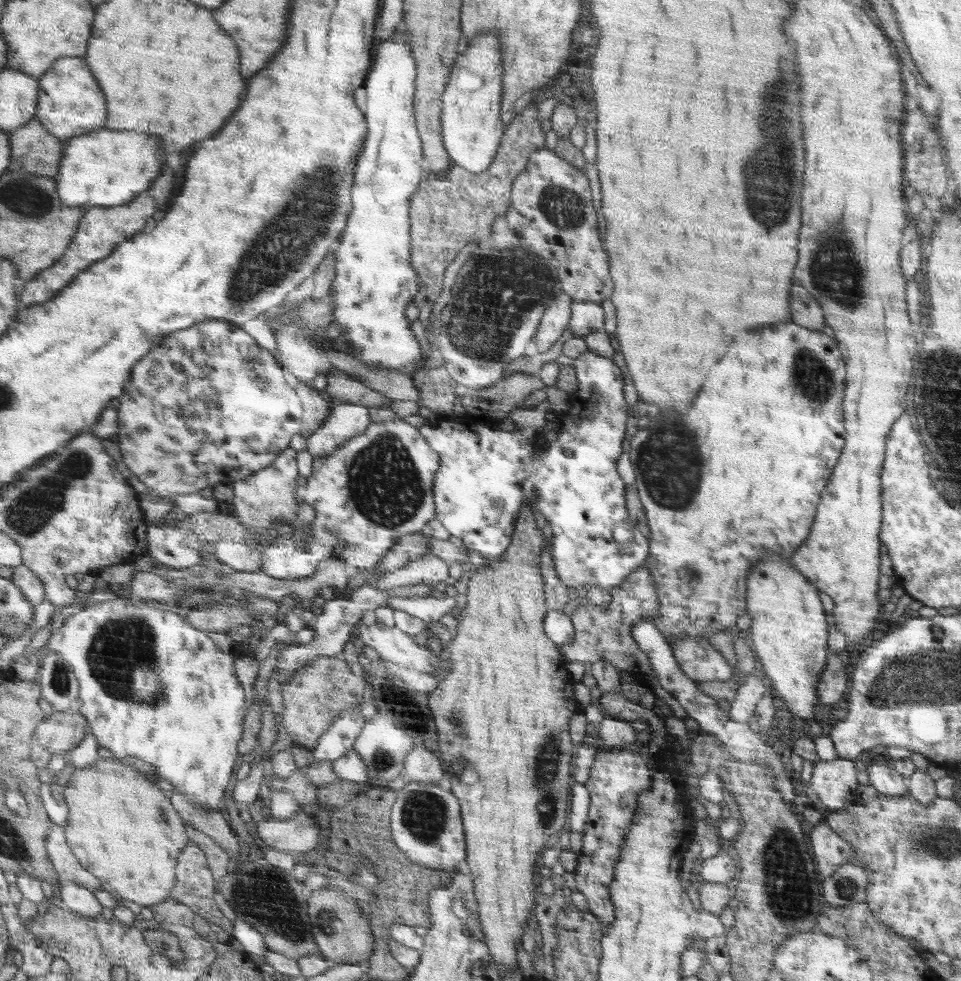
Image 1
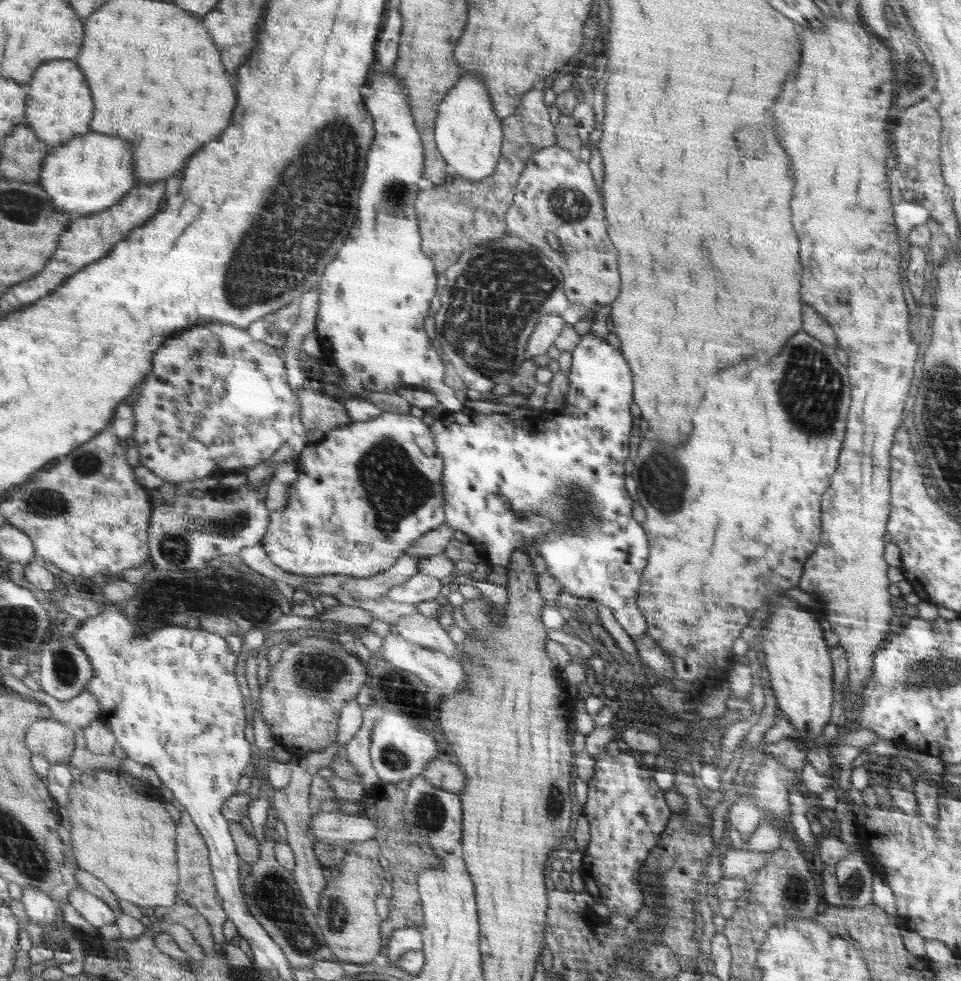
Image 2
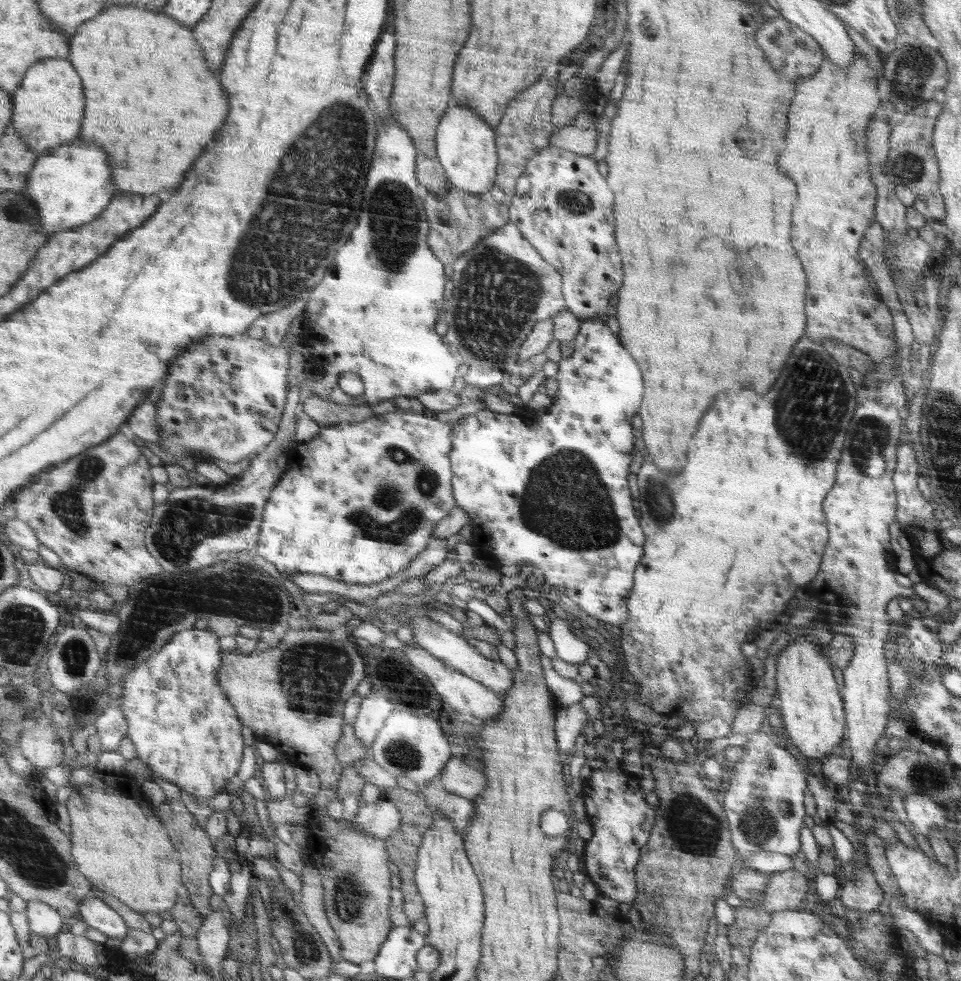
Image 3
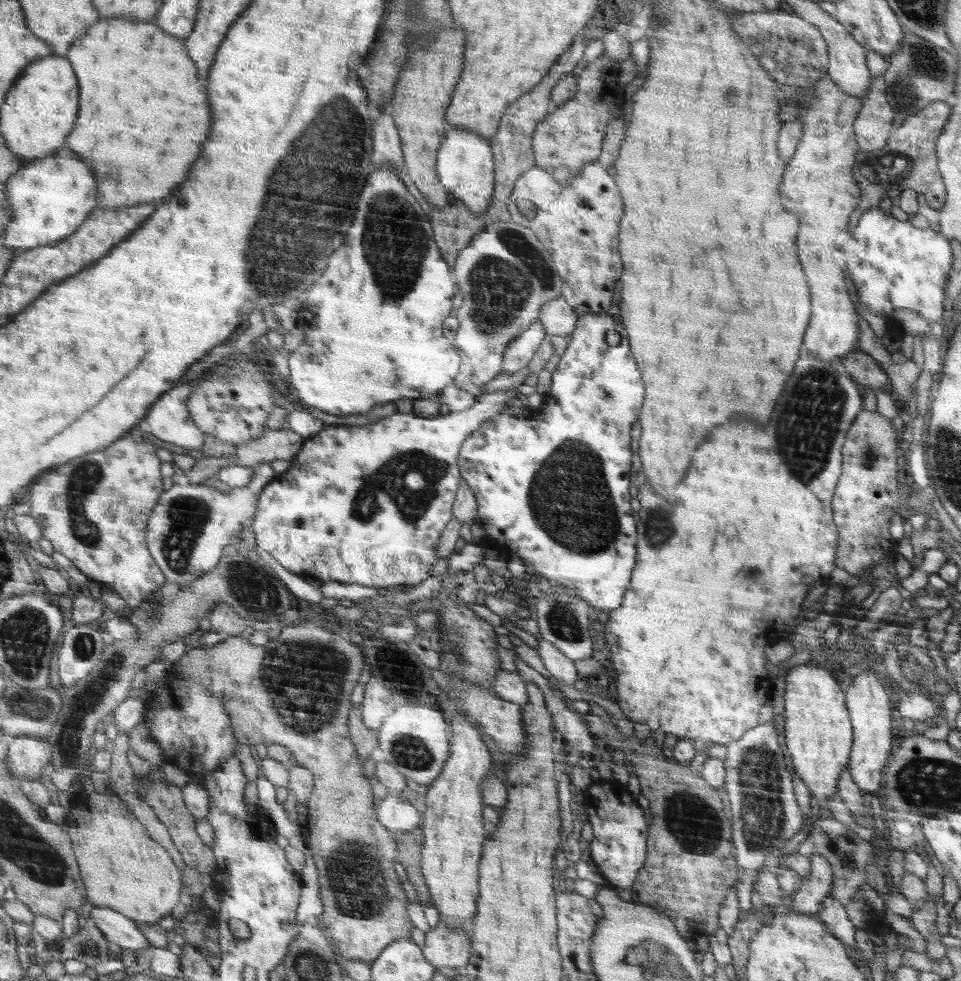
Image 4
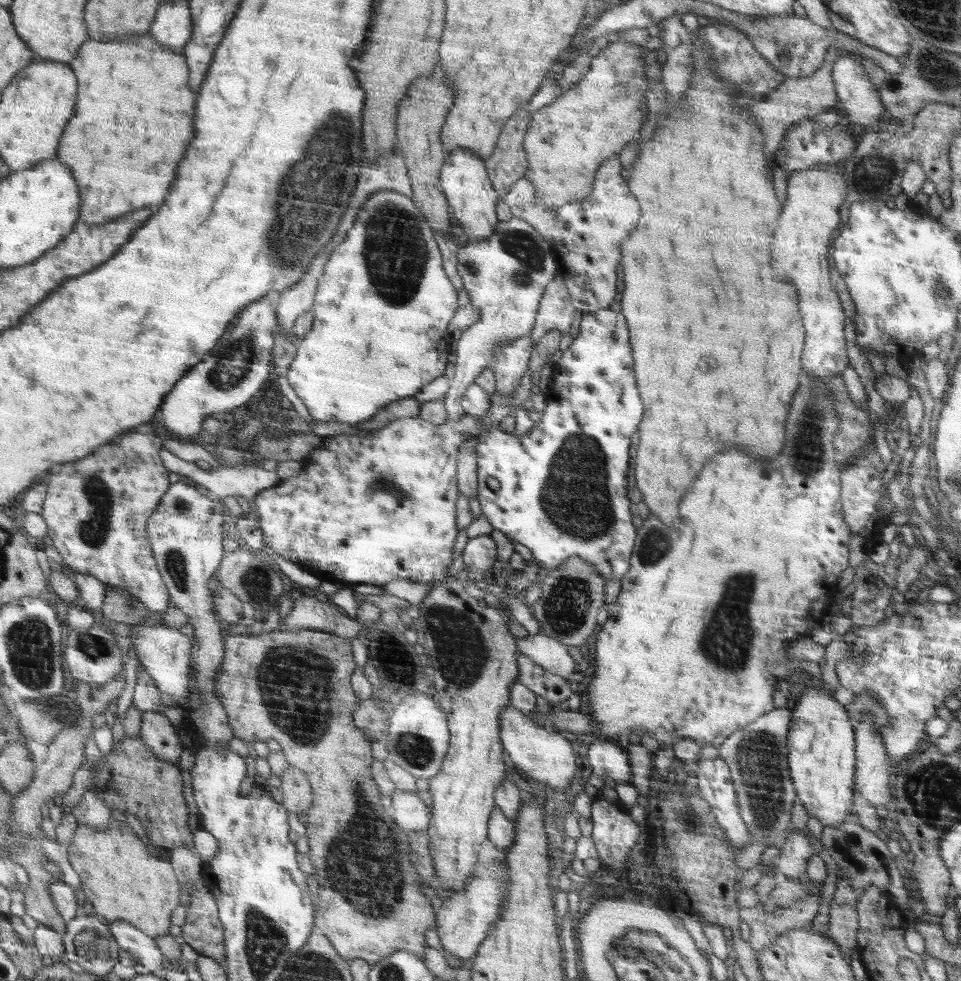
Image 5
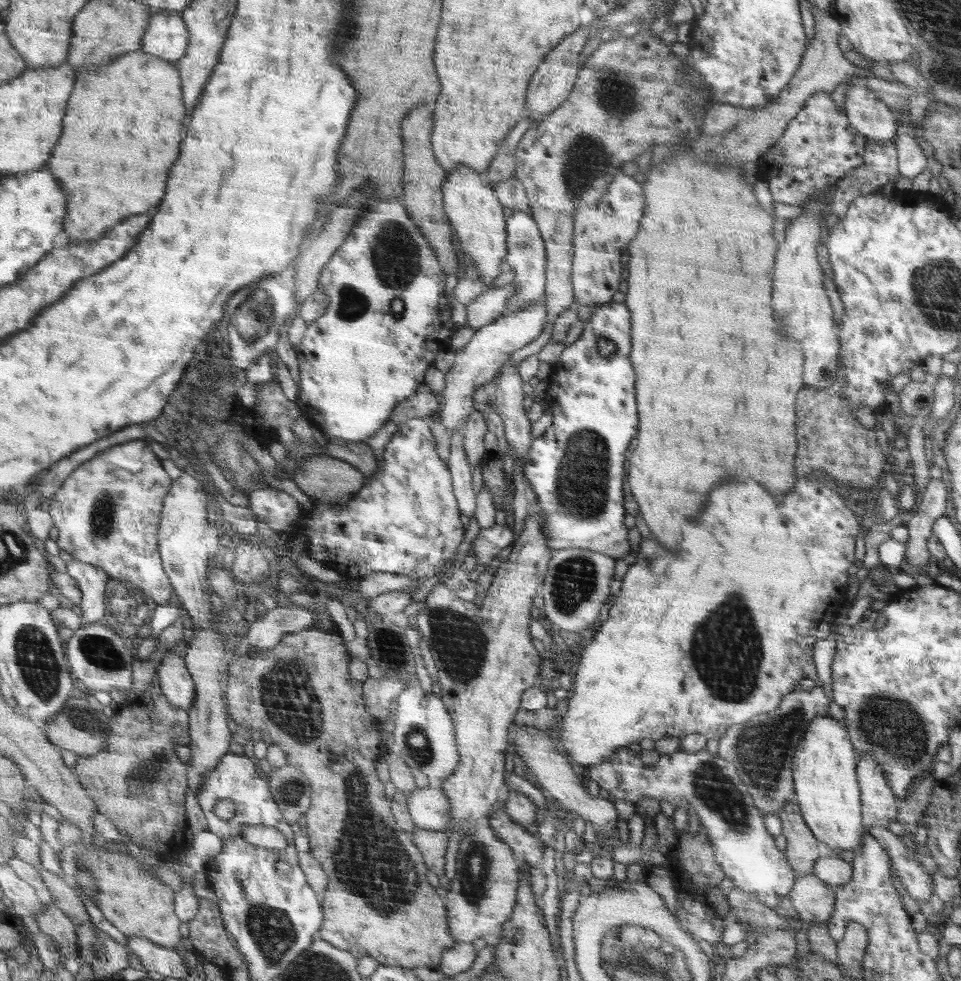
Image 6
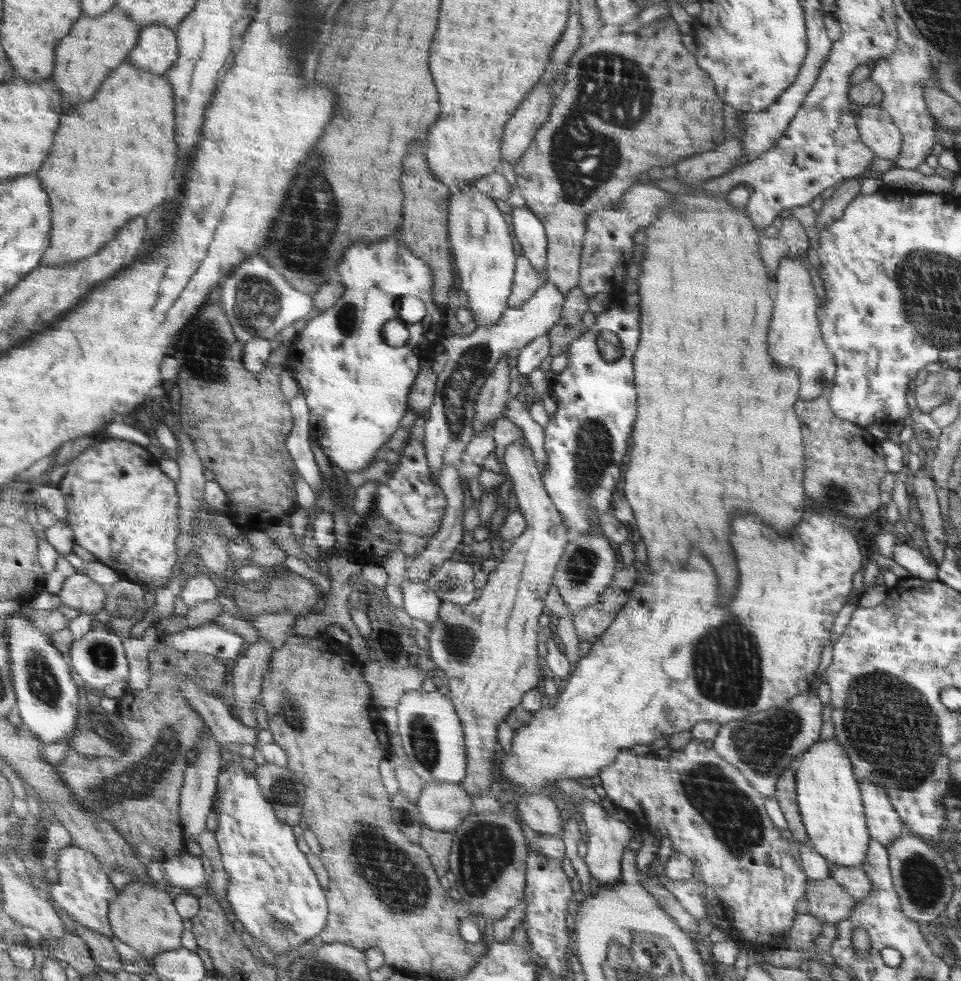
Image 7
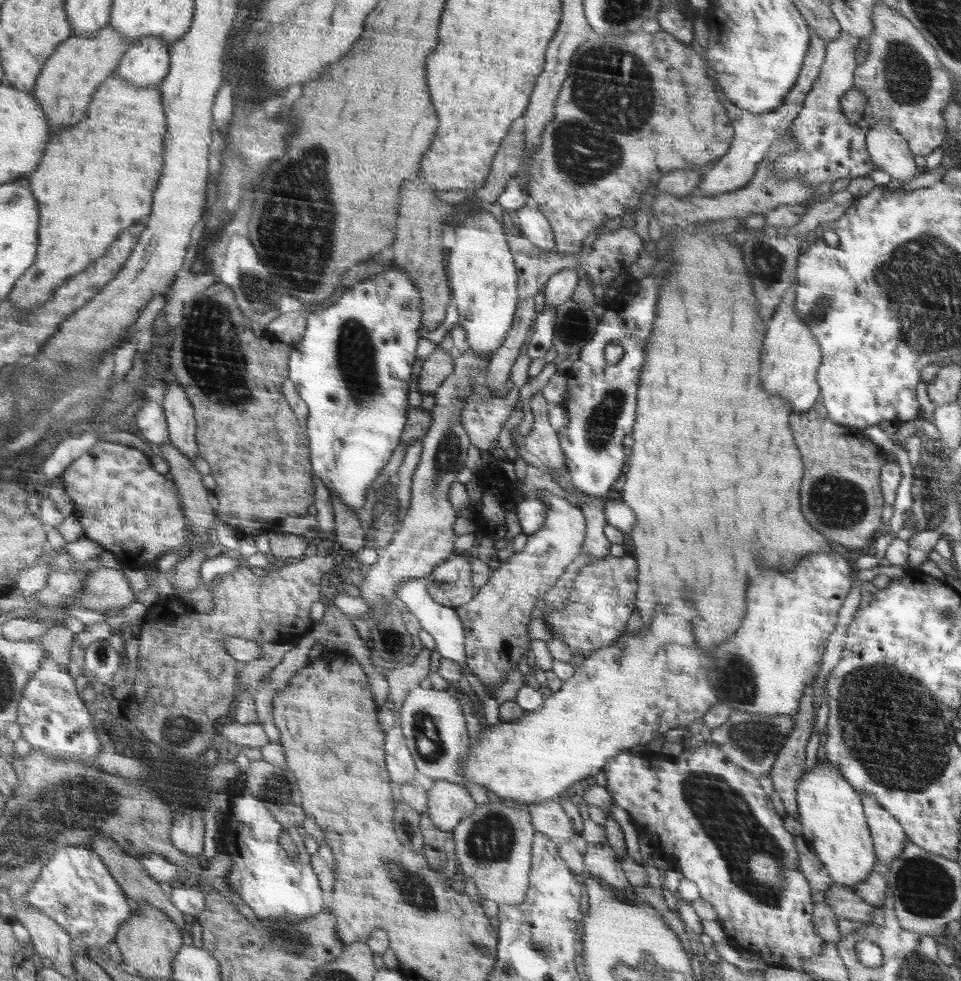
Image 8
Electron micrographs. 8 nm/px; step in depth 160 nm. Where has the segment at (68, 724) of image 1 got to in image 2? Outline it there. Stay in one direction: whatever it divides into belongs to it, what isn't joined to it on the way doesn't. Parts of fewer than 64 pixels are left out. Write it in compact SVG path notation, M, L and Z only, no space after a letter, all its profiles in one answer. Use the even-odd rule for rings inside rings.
M55 718L40 719L29 728L27 743L34 755L41 754L51 765L70 762L76 750L76 733L72 726Z

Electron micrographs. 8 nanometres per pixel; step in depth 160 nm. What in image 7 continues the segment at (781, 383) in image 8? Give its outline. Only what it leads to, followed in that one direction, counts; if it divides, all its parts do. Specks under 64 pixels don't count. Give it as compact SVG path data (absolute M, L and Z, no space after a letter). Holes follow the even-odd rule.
M804 256L784 257L780 260L775 272L776 300L774 312L770 320L768 332L768 354L778 366L790 366L798 370L800 382L800 398L814 401L823 397L835 386L836 362L835 355L824 342L822 327L819 323L818 298L812 286L810 272L804 265Z

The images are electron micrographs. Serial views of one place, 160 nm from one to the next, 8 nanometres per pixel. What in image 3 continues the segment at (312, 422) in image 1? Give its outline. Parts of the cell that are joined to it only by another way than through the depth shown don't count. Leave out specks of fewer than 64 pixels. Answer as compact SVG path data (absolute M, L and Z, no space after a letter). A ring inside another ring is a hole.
M318 396L306 399L301 410L314 420L320 429L341 423L362 422L376 415L373 406L340 406L334 402L324 402Z

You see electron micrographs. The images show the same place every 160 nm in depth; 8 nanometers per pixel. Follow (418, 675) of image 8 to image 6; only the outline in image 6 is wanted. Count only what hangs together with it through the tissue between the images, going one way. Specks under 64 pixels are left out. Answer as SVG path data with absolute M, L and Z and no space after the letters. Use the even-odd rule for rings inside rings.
M367 677L364 681L364 702L368 714L377 716L378 720L388 719L391 703L396 702L397 696L406 688L398 678L384 678L376 681Z

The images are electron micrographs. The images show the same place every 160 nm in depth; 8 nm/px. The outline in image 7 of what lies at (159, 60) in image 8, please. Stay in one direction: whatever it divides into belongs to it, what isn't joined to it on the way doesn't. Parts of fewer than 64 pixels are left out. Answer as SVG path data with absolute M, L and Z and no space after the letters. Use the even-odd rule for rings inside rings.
M166 25L143 29L139 45L131 52L130 62L156 74L167 75L180 58L179 34Z

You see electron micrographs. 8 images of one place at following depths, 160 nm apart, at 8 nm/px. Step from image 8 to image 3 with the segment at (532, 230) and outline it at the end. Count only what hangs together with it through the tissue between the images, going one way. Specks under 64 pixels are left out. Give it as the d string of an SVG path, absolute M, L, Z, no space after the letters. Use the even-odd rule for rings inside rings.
M508 223L500 230L479 241L474 248L467 250L452 264L453 295L450 295L448 310L444 311L443 321L447 326L444 340L451 346L452 354L457 354L462 364L466 384L486 389L502 385L510 379L510 368L519 359L518 350L527 340L538 321L554 318L567 308L566 299L562 298L563 278L556 267L543 258L543 255L528 242L522 231L515 224Z

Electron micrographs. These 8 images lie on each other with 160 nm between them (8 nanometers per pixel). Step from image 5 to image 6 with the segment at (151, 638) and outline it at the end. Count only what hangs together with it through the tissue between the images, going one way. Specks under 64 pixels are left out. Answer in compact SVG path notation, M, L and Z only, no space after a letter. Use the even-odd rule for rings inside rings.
M170 651L158 667L157 674L167 699L174 706L190 711L196 702L197 684L181 653Z

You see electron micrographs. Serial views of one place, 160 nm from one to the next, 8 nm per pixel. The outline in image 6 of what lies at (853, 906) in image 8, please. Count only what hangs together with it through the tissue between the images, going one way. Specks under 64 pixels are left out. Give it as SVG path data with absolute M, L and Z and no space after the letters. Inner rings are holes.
M815 875L798 877L791 891L792 906L804 926L827 923L834 914L835 890Z

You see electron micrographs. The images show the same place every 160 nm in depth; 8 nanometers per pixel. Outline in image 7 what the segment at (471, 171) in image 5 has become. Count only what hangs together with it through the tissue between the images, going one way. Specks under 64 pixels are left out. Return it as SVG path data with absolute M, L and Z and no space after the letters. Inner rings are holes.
M471 183L454 189L450 196L450 229L452 250L455 250L456 268L460 273L460 287L466 293L469 309L474 313L474 322L478 326L495 325L508 310L508 298L511 296L512 276L514 276L514 244L510 238L510 228L502 218L502 212L496 208L495 199L488 198L475 189Z

